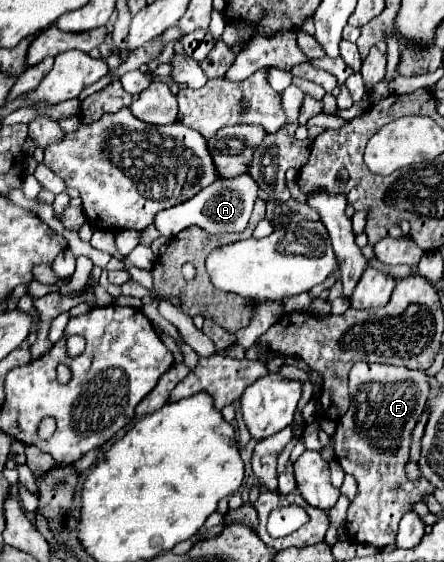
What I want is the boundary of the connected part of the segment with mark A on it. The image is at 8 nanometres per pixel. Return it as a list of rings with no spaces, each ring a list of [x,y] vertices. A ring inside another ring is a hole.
[[[242,174],[238,178],[226,178],[210,184],[208,188],[200,190],[194,198],[172,206],[168,210],[160,210],[154,216],[154,226],[164,238],[174,238],[180,230],[188,226],[200,226],[208,234],[222,234],[222,232],[242,232],[250,220],[254,200],[258,196],[258,184],[250,174]]]

